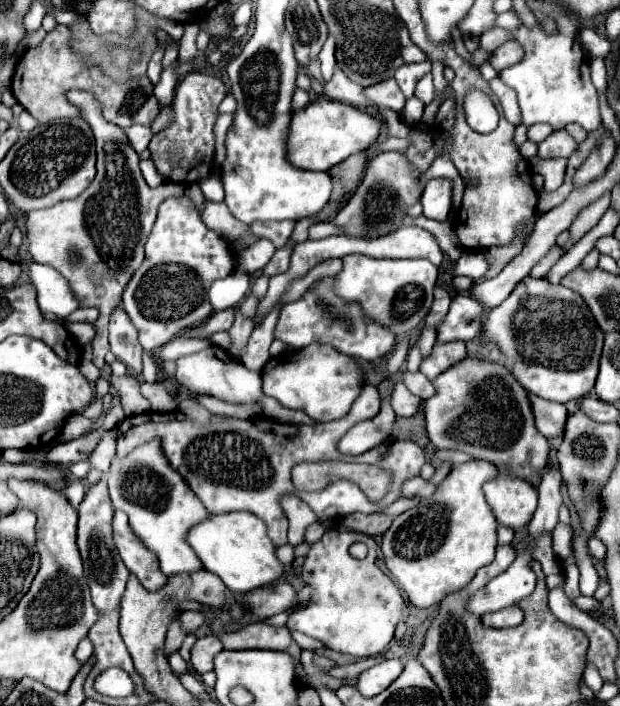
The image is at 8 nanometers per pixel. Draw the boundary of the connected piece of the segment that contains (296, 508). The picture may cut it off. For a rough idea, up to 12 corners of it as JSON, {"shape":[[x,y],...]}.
{"shape":[[283,495],[281,507],[289,519],[289,545],[303,543],[315,513],[295,495]]}

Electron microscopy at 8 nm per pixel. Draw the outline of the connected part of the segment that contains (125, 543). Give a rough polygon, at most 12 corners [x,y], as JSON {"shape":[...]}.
{"shape":[[123,511],[113,515],[113,541],[145,589],[167,577],[155,553],[135,537]]}

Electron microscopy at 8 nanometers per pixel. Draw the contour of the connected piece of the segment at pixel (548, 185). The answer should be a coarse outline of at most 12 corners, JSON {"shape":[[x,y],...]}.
{"shape":[[567,159],[541,161],[531,167],[545,177],[545,191],[557,191],[565,179]]}

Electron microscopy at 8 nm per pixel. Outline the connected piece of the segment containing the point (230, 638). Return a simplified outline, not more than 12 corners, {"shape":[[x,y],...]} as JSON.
{"shape":[[251,623],[219,633],[225,649],[275,649],[299,659],[287,627]]}

